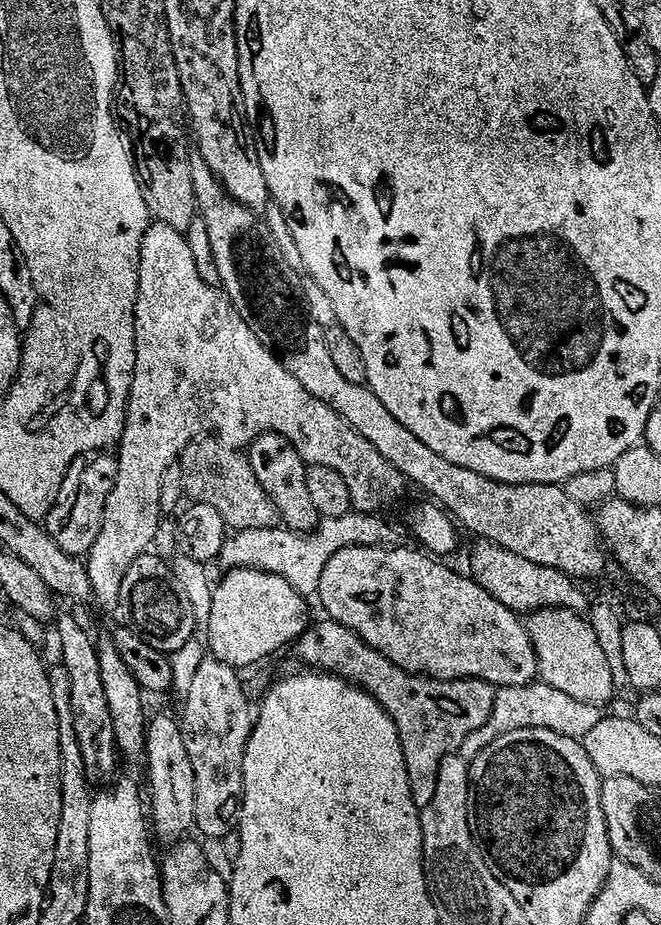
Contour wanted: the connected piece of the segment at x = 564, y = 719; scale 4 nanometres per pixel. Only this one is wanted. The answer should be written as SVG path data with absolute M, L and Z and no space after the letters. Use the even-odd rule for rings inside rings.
M532 682L525 688L499 688L496 691L497 705L490 725L493 733L508 732L508 740L518 739L532 734L532 730L550 730L559 737L569 740L583 739L582 726L583 703L567 695L555 686Z

